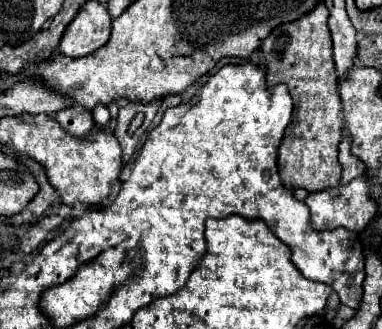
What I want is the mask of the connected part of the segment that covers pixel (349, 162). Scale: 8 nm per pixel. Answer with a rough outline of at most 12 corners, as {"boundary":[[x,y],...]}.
{"boundary":[[350,137],[342,139],[338,159],[342,185],[366,173],[366,165],[350,153]]}

